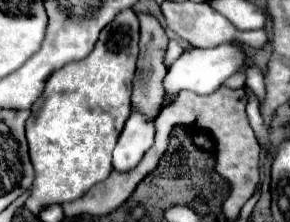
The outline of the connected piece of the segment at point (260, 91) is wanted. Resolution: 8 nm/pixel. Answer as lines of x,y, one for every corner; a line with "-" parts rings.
250,65
250,67
246,67
246,77
248,77
246,87
254,91
254,95
256,95
258,103
262,105
262,103
264,103
264,95
266,95
266,91
264,91
264,75
260,73
260,69
258,69
258,67

